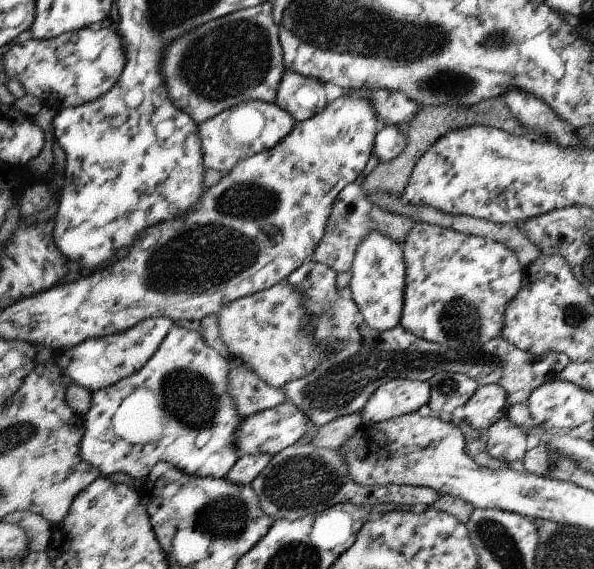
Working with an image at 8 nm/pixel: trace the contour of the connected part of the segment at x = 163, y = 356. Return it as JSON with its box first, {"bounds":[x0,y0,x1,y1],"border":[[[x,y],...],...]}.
{"bounds":[81,325,243,481],"border":[[[173,325],[171,333],[168,334],[168,337],[164,339],[156,353],[139,371],[121,379],[115,386],[104,387],[92,392],[89,411],[83,416],[87,429],[84,433],[83,443],[81,443],[82,458],[86,462],[93,464],[93,467],[99,468],[102,477],[108,477],[113,473],[126,473],[130,475],[131,481],[137,481],[146,478],[157,463],[167,462],[179,469],[179,471],[192,476],[225,478],[229,471],[232,470],[232,467],[239,461],[234,435],[236,434],[236,427],[243,420],[237,413],[235,399],[228,391],[228,375],[231,373],[231,369],[229,360],[204,342],[203,333]]]}

